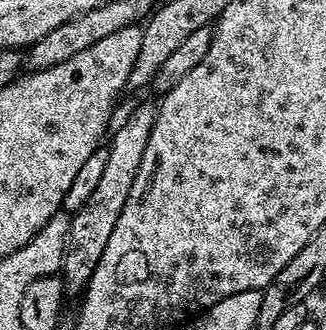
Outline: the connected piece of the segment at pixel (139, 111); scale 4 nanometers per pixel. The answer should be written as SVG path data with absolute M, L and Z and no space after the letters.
M153 101L142 102L127 116L126 122L119 124L118 131L116 126L113 133L109 135L108 145L105 147L108 160L98 185L84 204L84 208L70 214L70 227L60 271L67 295L81 295L92 280L92 272L96 272L96 264L100 264L100 256L104 256L104 247L108 245L108 240L116 229L116 220L120 220L120 212L124 212L128 192L132 192L136 171L140 169L140 159L143 158L148 145L148 136L152 136L152 124L156 124L157 115L158 107Z

